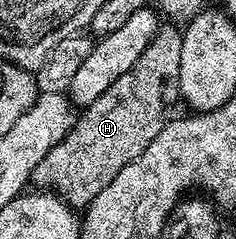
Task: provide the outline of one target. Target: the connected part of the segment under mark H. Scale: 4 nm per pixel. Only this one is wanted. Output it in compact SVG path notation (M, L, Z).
M169 22L160 25L137 64L119 76L93 104L80 111L69 133L45 154L45 158L31 173L31 182L36 189L54 190L72 209L84 209L126 164L132 163L153 142L168 121L170 108L181 96L179 80L183 35L180 27L175 26L178 25Z

